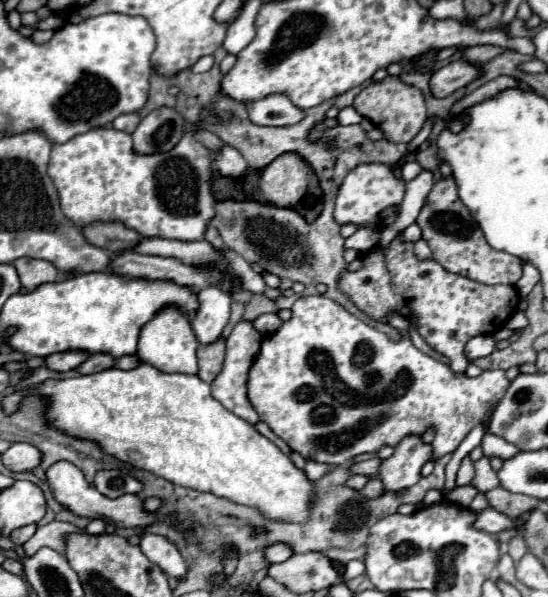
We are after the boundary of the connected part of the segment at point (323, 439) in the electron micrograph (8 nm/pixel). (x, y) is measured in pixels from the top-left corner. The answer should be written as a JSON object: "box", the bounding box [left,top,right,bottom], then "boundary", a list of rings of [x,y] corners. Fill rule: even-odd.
{"box":[248,297,510,465],"boundary":[[[300,297],[292,307],[292,319],[262,341],[260,355],[248,373],[248,399],[260,421],[304,459],[328,465],[346,465],[356,455],[376,453],[382,445],[394,447],[404,435],[422,435],[428,427],[436,431],[432,441],[436,459],[456,451],[476,423],[488,421],[510,381],[504,377],[504,371],[482,371],[474,379],[454,375],[448,365],[420,353],[412,345],[408,321],[402,315],[394,311],[390,321],[396,329],[404,331],[404,341],[392,343],[384,333],[362,323],[342,305],[326,297]]]}

